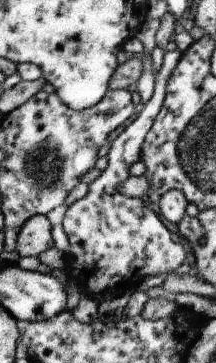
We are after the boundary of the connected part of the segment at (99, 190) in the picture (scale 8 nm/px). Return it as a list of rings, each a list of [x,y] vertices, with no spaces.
[[[176,49],[164,53],[163,63],[154,73],[150,99],[138,107],[138,115],[123,131],[118,131],[107,141],[107,167],[88,185],[87,193],[69,204],[59,216],[70,253],[66,254],[64,272],[61,276],[57,275],[57,280],[64,288],[75,282],[81,293],[92,296],[97,305],[123,295],[123,291],[133,293],[142,277],[172,272],[189,254],[184,243],[171,242],[170,232],[145,205],[145,198],[127,197],[118,192],[120,183],[131,176],[131,164],[140,160],[144,137],[162,106],[169,75],[181,55]]]

